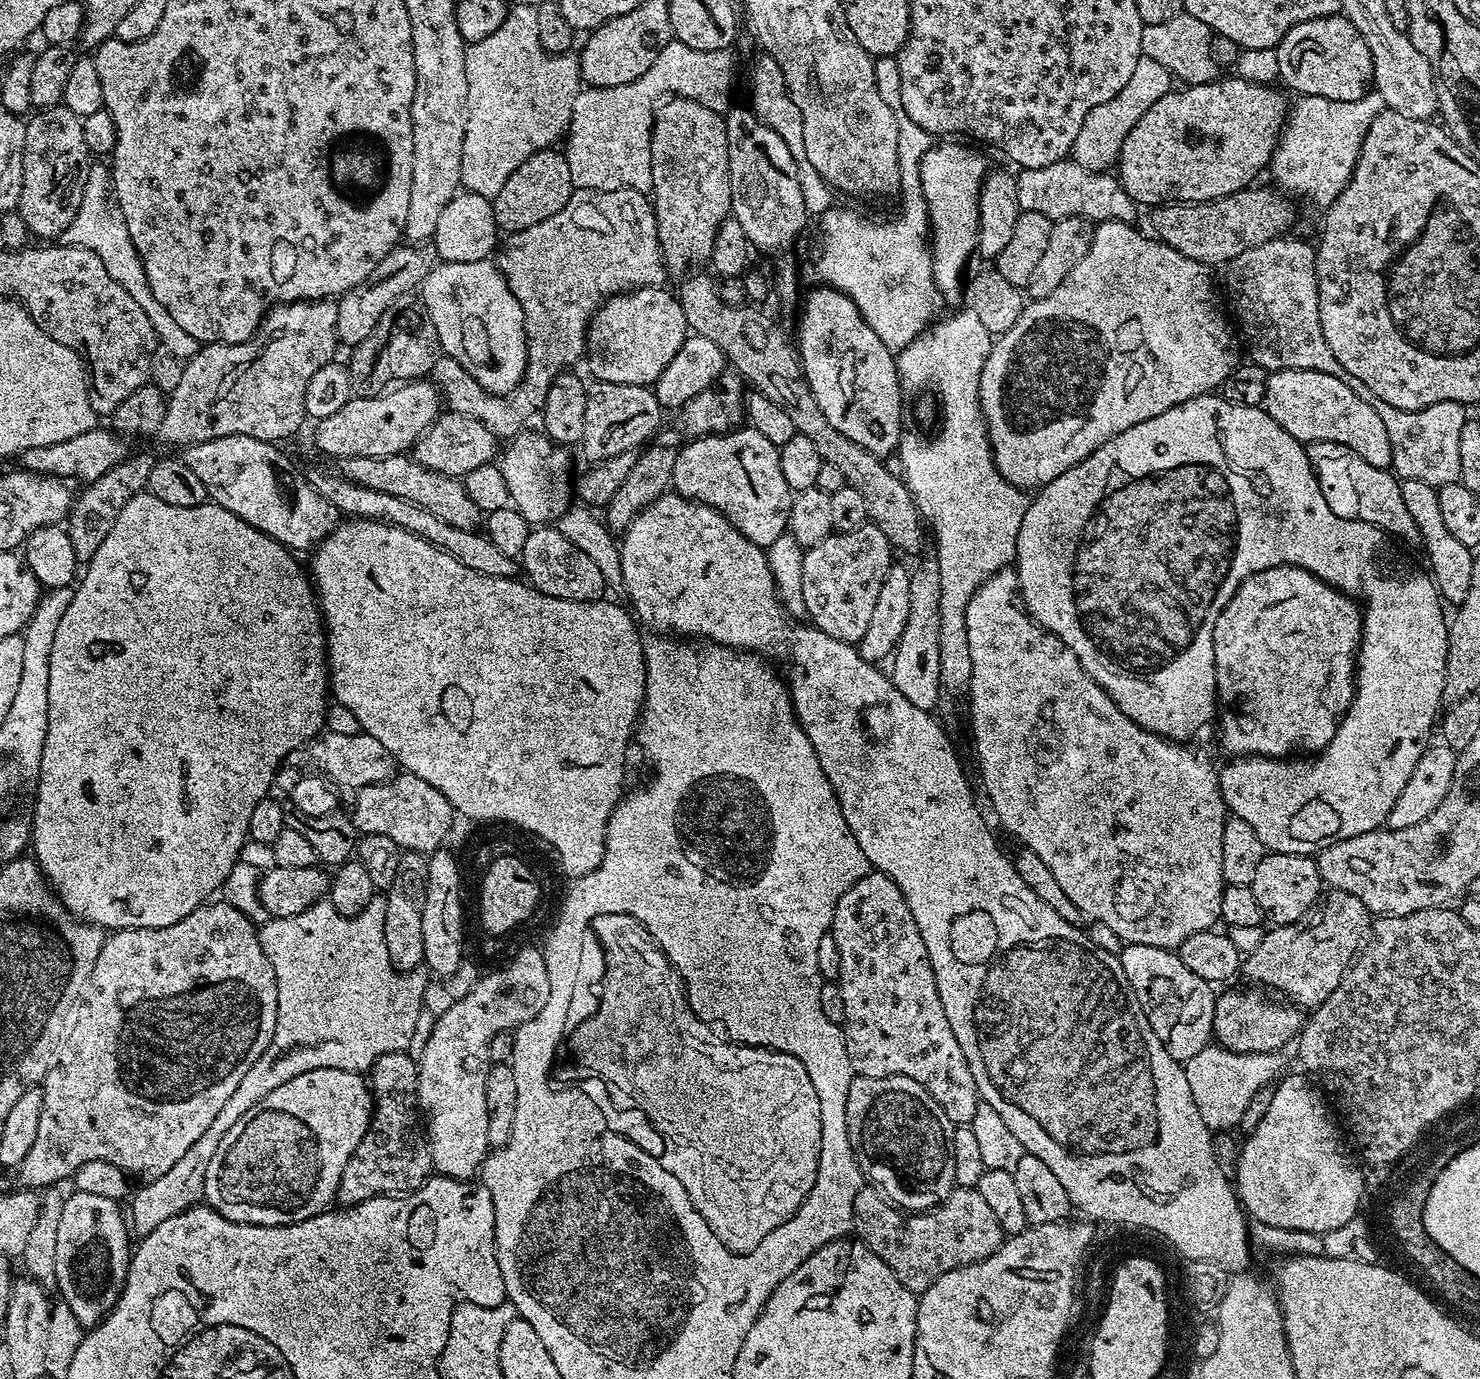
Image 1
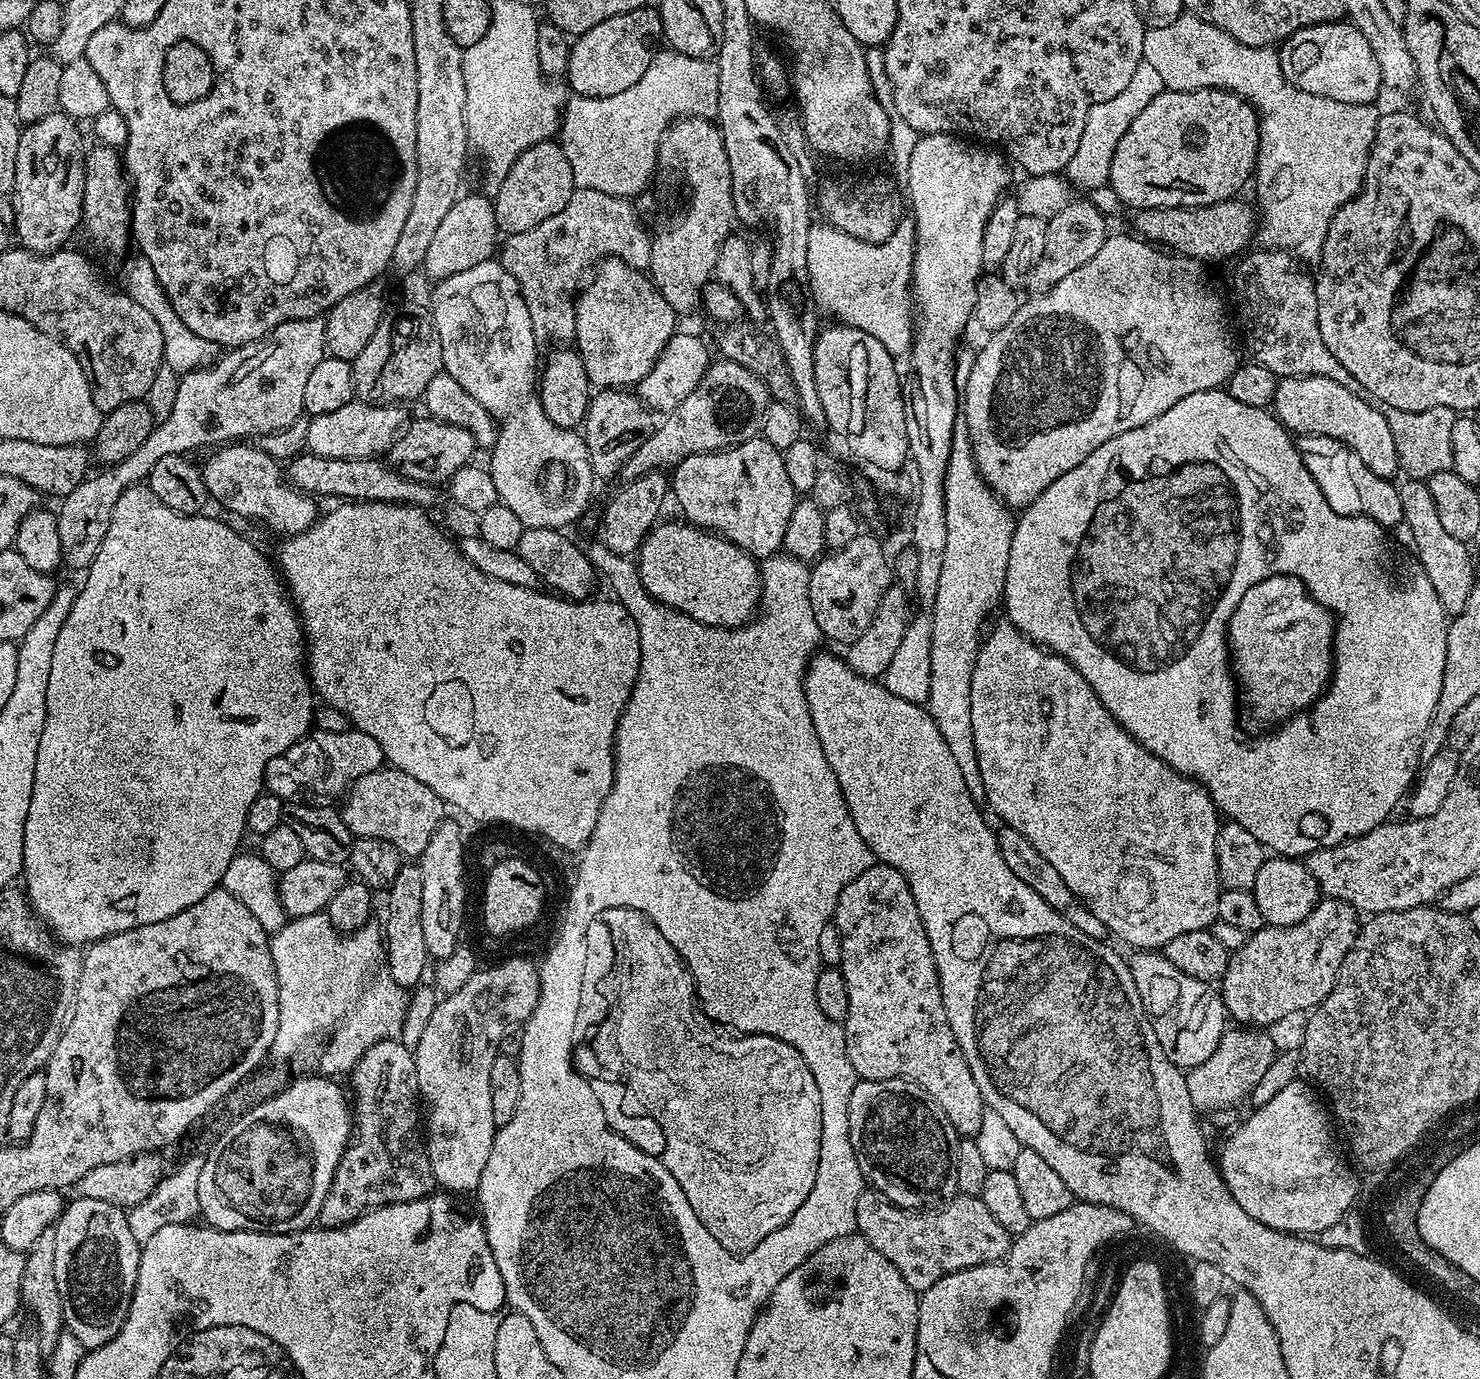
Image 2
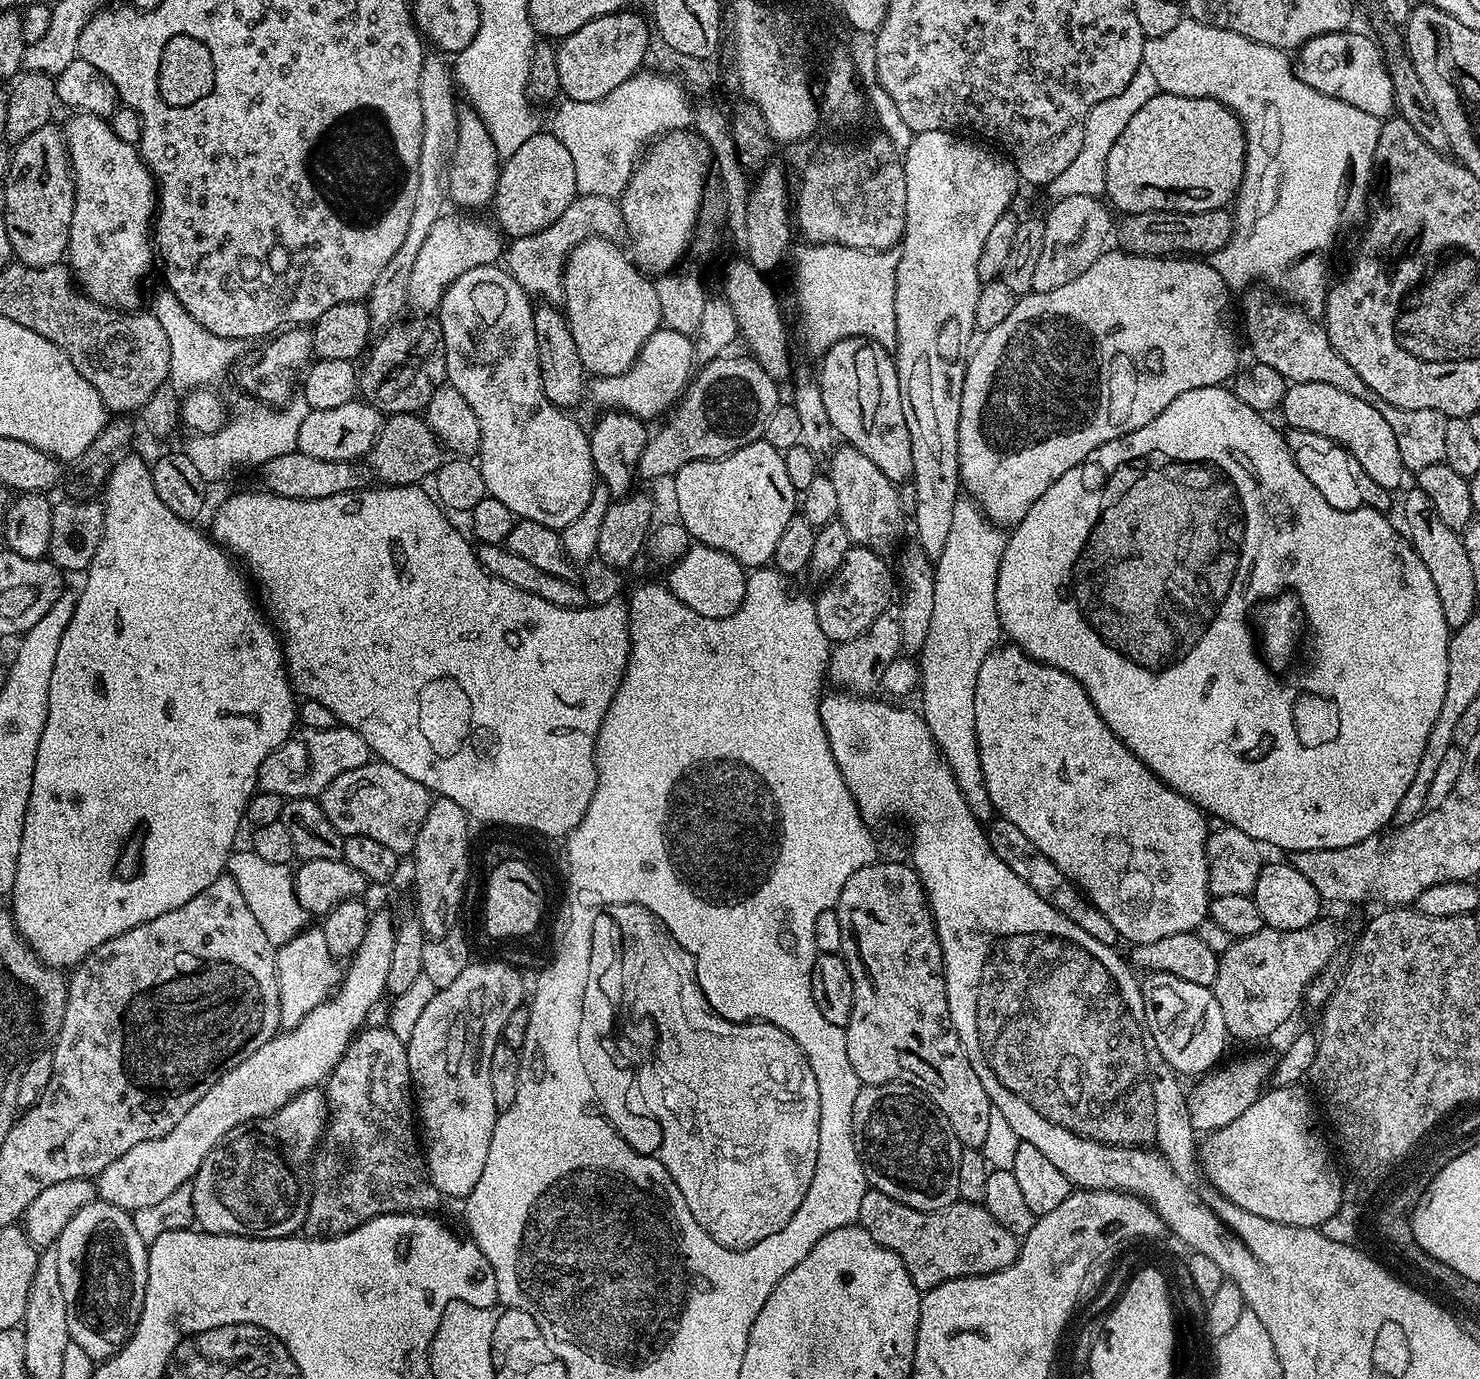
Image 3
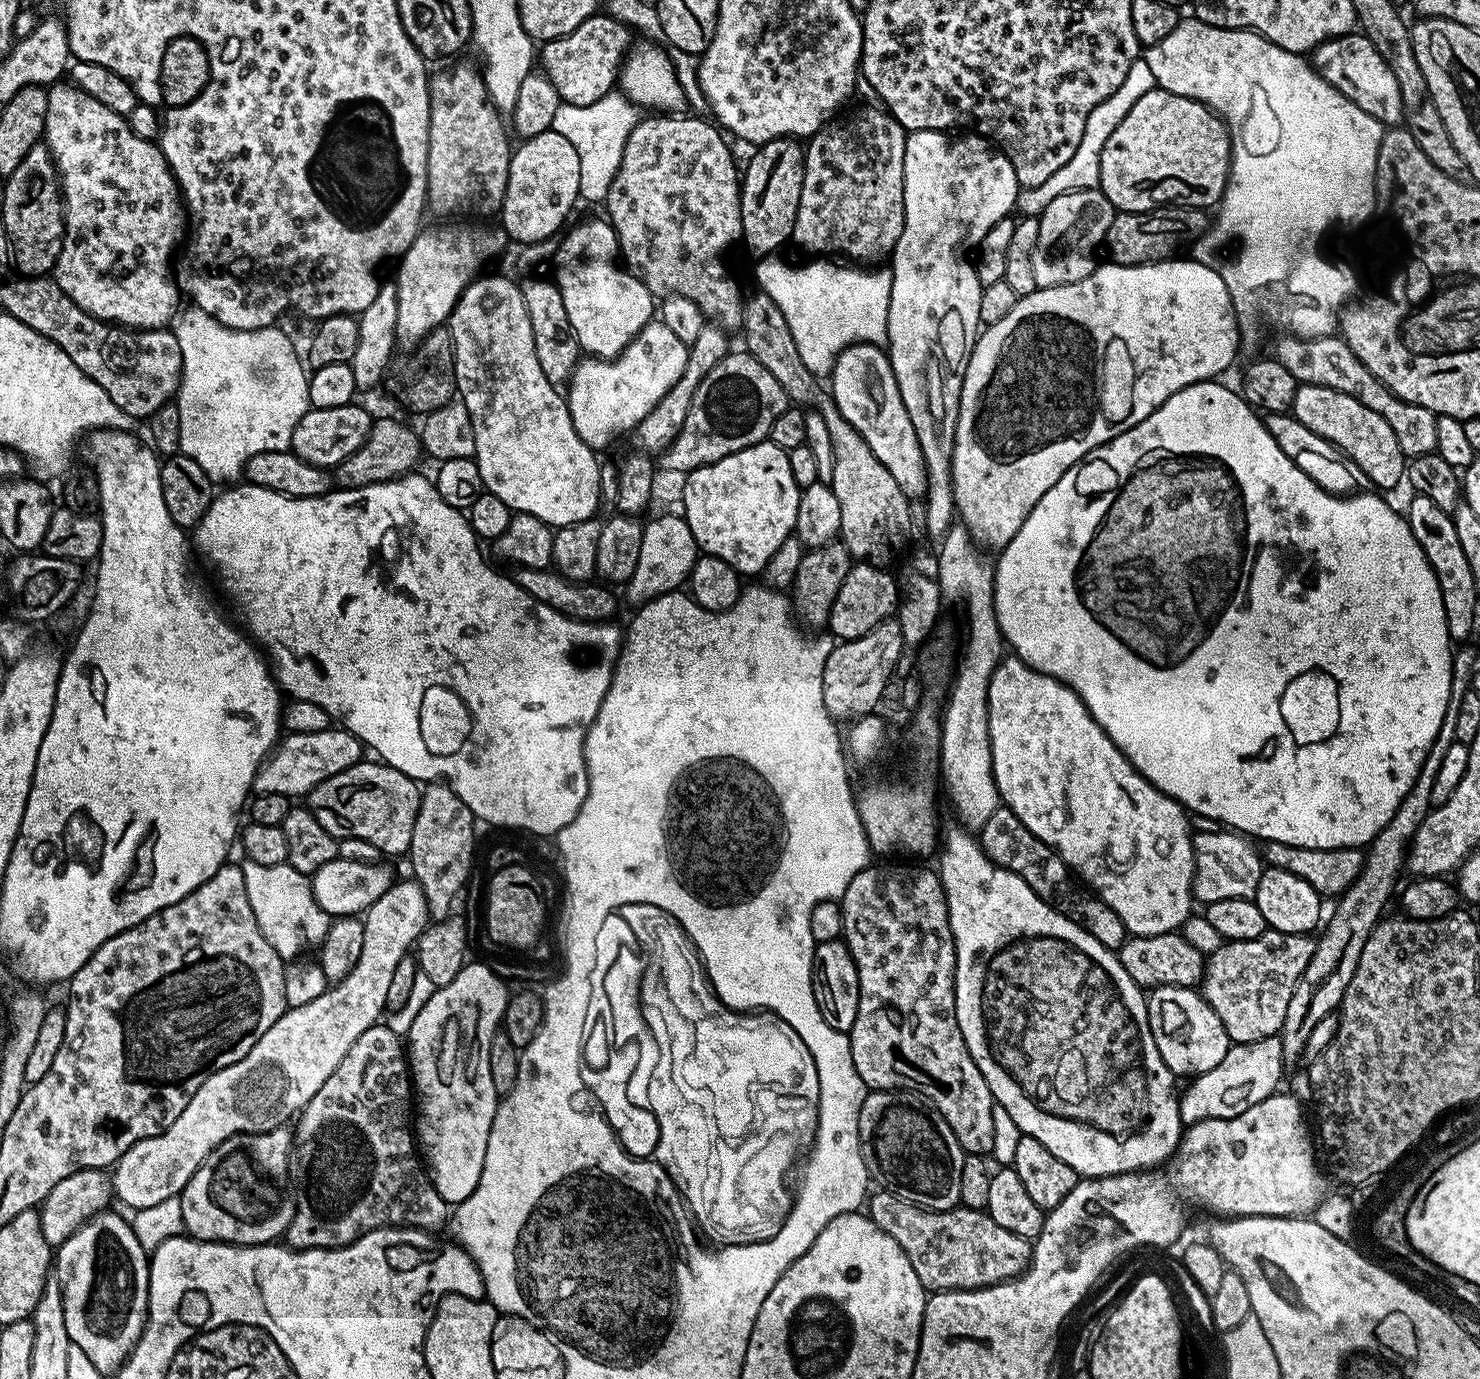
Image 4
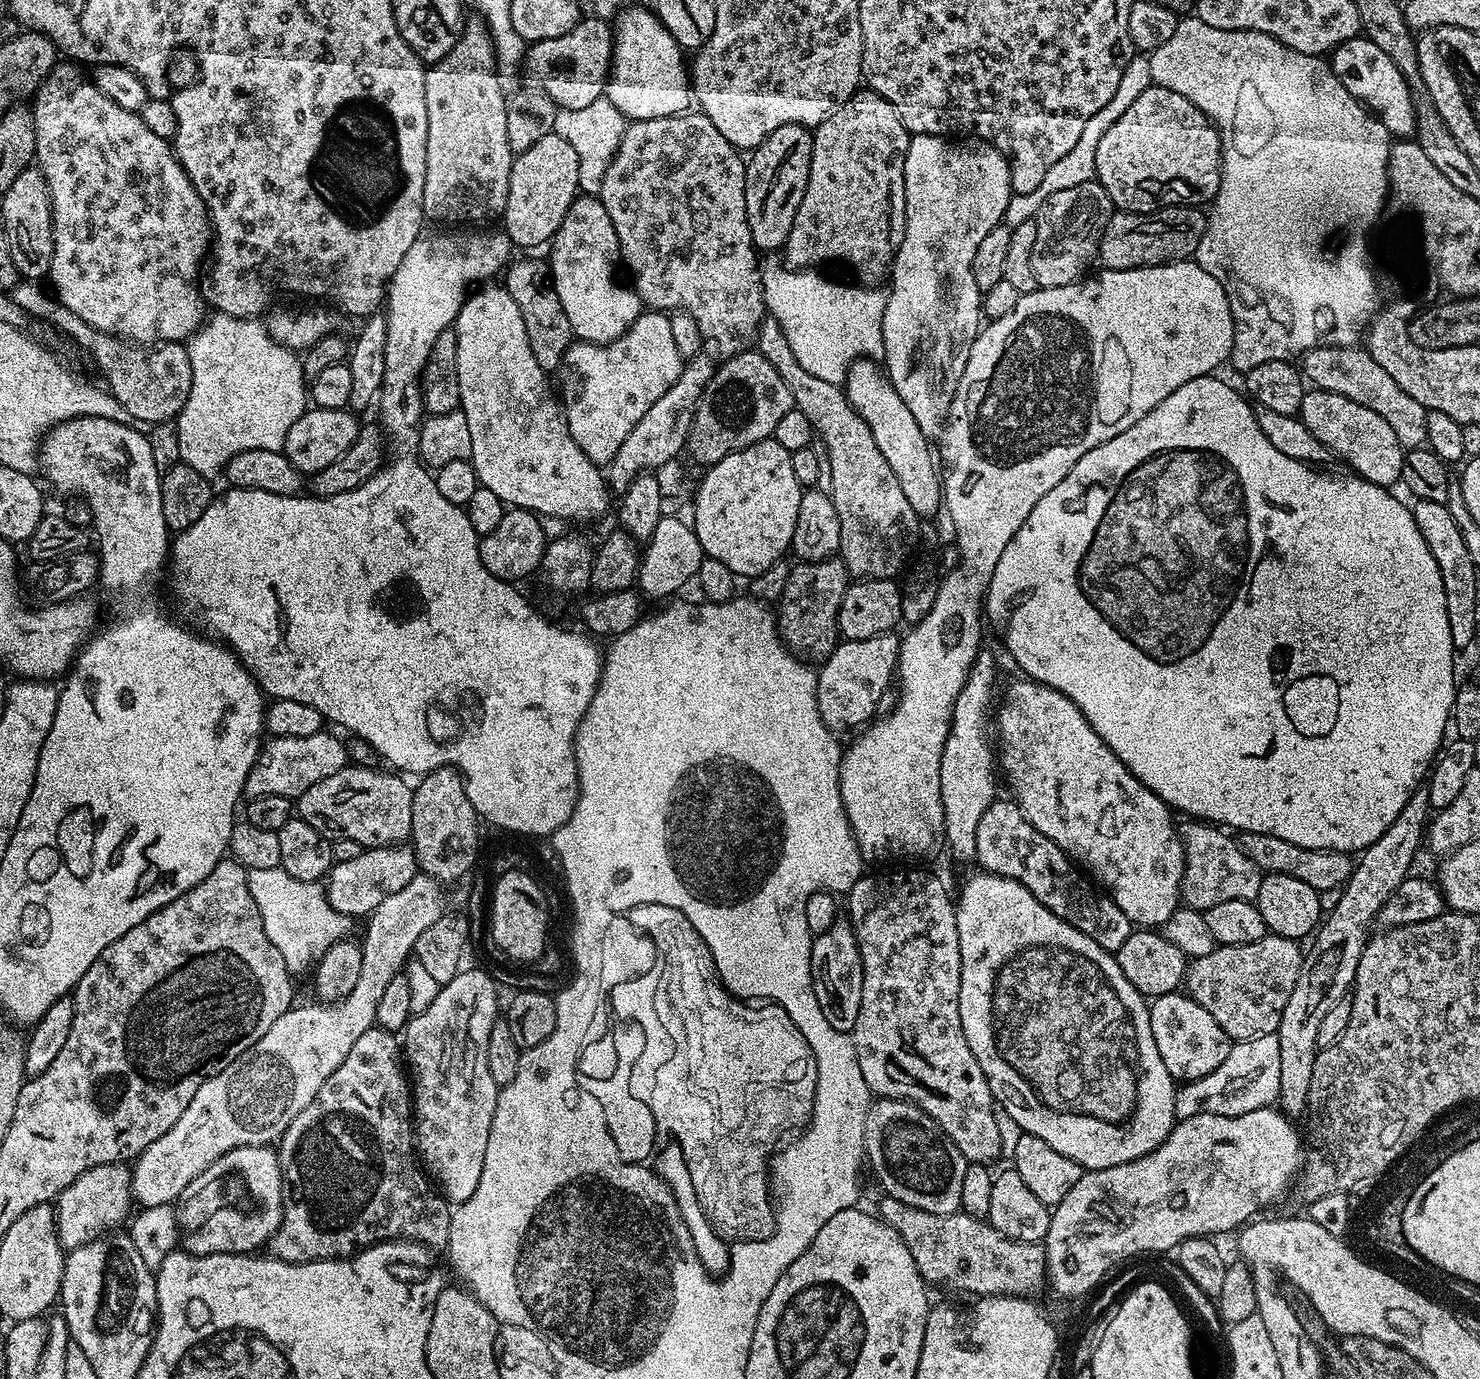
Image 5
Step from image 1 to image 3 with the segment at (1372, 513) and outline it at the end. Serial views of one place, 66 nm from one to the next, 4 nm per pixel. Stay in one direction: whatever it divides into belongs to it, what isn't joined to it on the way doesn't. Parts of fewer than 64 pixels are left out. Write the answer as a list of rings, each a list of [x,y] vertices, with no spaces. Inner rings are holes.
[[[1288,428],[1286,439],[1298,470],[1310,478],[1310,483],[1318,489],[1322,498],[1326,498],[1326,502],[1330,502],[1330,506],[1343,512],[1352,512],[1355,508],[1387,509],[1389,489],[1378,486],[1378,482],[1374,482],[1374,478],[1358,466],[1355,458],[1341,444],[1322,438],[1322,434],[1310,434],[1297,428]]]

